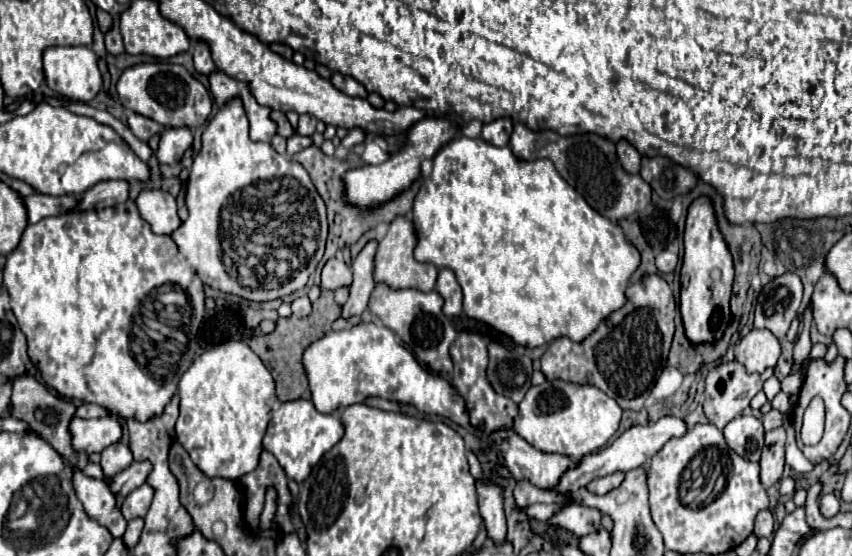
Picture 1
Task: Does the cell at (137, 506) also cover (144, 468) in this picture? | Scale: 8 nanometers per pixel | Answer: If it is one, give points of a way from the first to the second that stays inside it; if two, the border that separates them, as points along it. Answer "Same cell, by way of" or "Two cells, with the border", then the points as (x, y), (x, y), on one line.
Two cells, with the border (120, 499), (123, 499), (134, 489), (147, 482)

